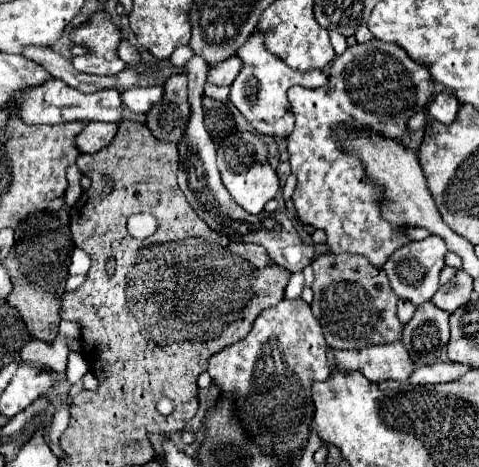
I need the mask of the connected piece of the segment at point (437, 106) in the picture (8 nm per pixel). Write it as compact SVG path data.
M439 93L435 95L435 99L429 103L427 111L429 115L435 119L435 121L441 121L441 123L453 123L453 119L457 117L457 111L459 111L461 103L457 97L449 95L449 93Z

